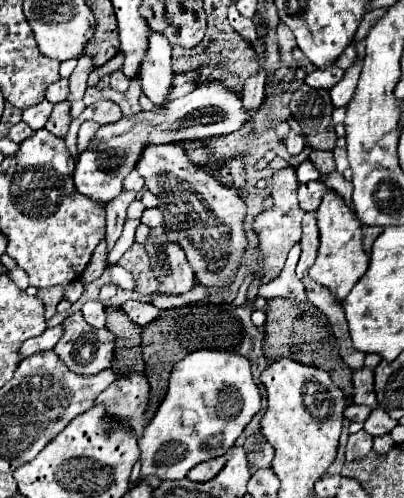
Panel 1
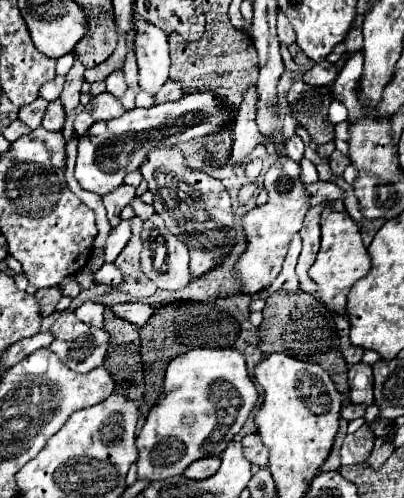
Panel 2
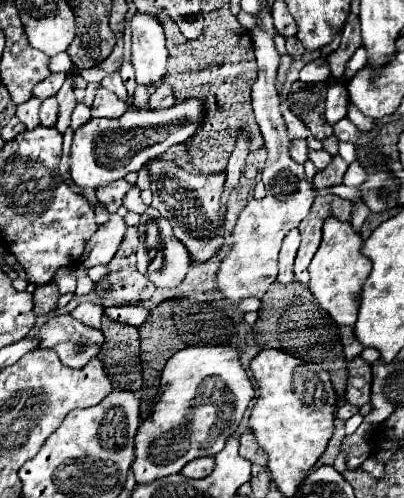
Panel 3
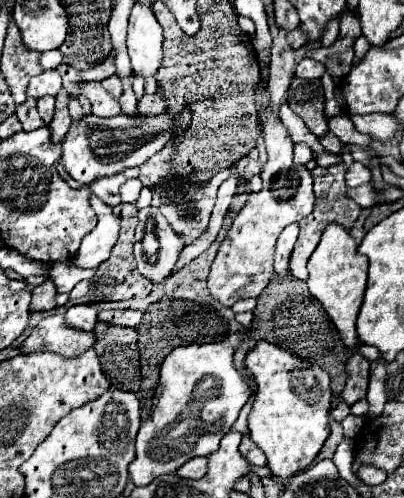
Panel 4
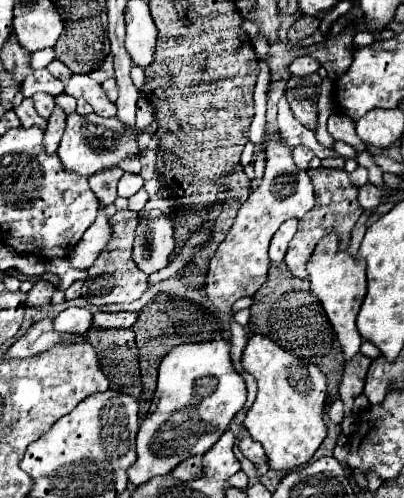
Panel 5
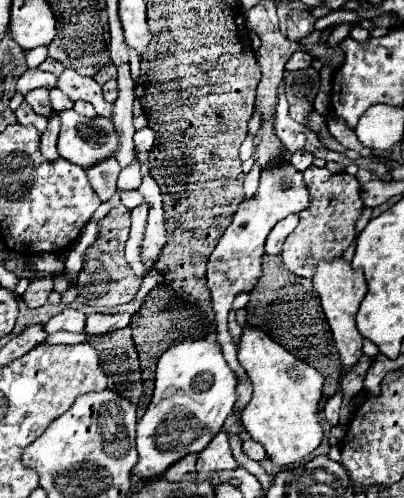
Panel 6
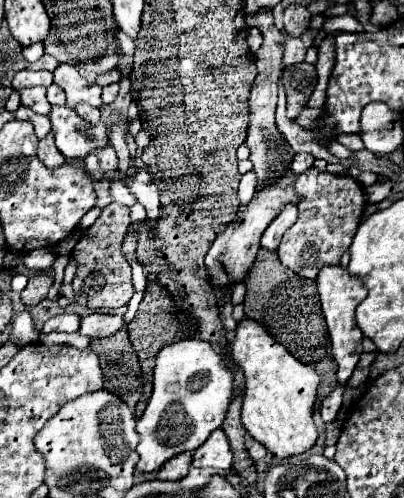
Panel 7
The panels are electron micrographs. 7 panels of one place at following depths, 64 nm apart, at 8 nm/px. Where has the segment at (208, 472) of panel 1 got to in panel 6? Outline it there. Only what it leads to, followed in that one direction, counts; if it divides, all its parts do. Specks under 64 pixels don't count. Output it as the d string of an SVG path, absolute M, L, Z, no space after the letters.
M188 454L184 458L180 458L176 464L172 464L164 474L162 478L168 480L168 482L182 482L182 480L190 480L192 474L194 474L194 464L196 464L196 456L194 454Z

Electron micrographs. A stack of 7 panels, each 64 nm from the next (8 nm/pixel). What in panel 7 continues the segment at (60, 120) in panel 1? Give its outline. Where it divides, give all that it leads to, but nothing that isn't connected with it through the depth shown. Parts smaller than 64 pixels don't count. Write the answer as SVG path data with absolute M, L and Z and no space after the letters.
M32 86L32 88L22 88L18 90L22 106L32 108L38 114L48 114L50 112L50 102L46 100L46 88L44 86Z

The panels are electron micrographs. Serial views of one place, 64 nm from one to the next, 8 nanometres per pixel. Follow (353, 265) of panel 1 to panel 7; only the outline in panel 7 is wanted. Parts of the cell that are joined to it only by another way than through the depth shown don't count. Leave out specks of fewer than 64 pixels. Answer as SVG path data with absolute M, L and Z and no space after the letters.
M324 266L316 278L316 284L318 284L322 312L324 312L326 324L328 324L328 334L330 334L330 342L332 342L332 356L334 356L334 362L338 364L338 372L336 372L338 384L346 386L346 382L352 376L352 372L358 364L358 358L362 354L364 334L354 320L354 310L366 298L366 288L360 284L360 280L350 276L348 270L340 268L340 266Z

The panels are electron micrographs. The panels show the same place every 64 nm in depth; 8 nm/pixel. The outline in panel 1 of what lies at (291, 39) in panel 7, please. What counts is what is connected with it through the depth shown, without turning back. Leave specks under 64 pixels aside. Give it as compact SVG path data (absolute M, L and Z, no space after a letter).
M328 66L328 68L316 68L314 72L306 74L306 84L312 88L332 88L340 78L342 78L344 70L340 70L338 66Z

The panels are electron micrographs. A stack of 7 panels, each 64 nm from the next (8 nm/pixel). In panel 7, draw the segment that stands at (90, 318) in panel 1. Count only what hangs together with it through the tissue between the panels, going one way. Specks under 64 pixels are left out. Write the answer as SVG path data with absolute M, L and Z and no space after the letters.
M64 312L60 316L50 318L44 326L42 332L76 332L80 328L80 316Z

